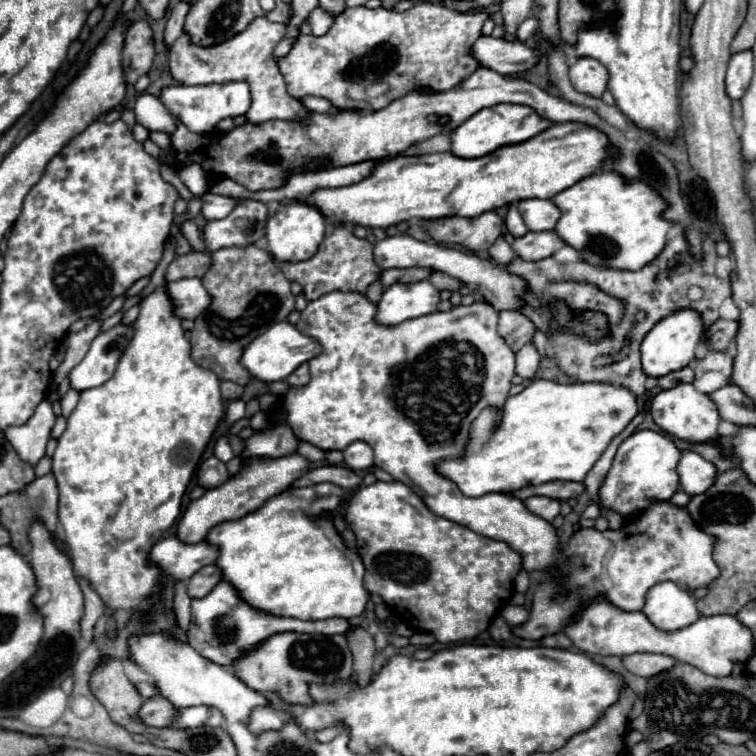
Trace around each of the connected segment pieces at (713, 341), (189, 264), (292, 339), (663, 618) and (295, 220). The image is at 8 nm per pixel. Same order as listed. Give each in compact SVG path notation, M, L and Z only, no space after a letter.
M718 319L708 331L706 331L706 341L714 351L728 351L730 341L738 333L738 321L726 321Z
M190 251L186 255L176 257L168 271L166 271L166 281L178 281L184 277L204 277L204 273L212 267L212 257L204 251L204 253L196 253Z
M282 321L282 323L276 323L274 327L270 327L266 333L262 333L260 337L256 337L242 353L242 359L240 363L250 371L252 377L256 379L262 379L262 381L282 381L286 379L292 371L296 371L302 363L310 361L314 355L318 355L316 351L298 351L302 347L306 347L308 343L312 341L312 337L304 335L302 331L298 331L296 325L288 323L288 321Z
M672 581L658 583L648 591L644 615L662 631L678 631L700 617L692 593Z
M284 201L280 203L278 211L272 217L268 217L266 225L268 251L276 261L306 261L314 255L314 251L318 251L318 245L324 239L324 227L326 217L320 213L318 207L306 201Z

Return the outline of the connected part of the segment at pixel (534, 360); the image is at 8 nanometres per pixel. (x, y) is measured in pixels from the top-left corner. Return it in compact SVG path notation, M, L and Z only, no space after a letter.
M532 343L524 345L518 353L516 353L516 373L522 379L532 379L538 371L540 365L540 355L536 351L536 347Z

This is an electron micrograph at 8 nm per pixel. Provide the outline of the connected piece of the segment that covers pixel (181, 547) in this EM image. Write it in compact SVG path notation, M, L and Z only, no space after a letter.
M176 535L160 539L150 551L150 563L162 567L166 575L174 579L190 579L204 565L218 559L218 547L208 541L202 543L182 543Z

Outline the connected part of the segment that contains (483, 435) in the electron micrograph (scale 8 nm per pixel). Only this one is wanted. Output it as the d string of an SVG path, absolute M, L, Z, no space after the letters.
M534 379L522 393L508 397L502 413L502 423L492 431L492 409L484 409L472 423L470 443L464 457L444 461L438 471L452 479L466 497L482 497L486 493L510 493L528 485L542 485L548 481L584 481L610 441L622 433L638 415L636 397L624 389L608 383L572 383L562 385L554 381Z

